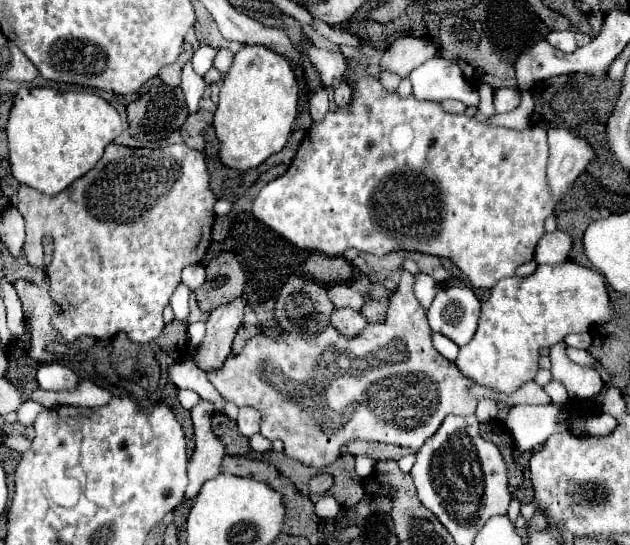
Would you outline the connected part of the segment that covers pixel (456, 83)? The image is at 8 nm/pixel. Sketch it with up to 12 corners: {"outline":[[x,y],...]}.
{"outline":[[432,57],[408,79],[422,101],[458,99],[478,107],[478,91],[458,63]]}

